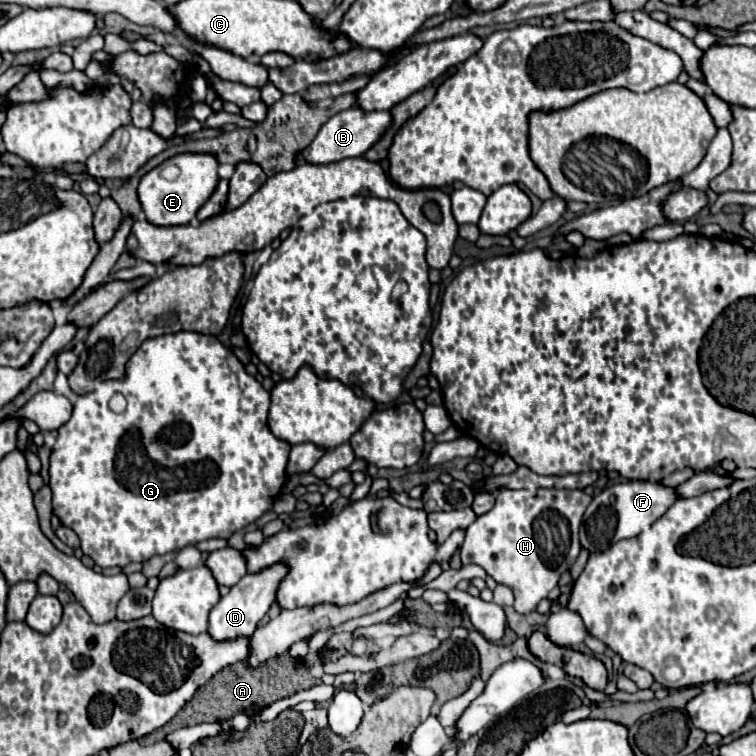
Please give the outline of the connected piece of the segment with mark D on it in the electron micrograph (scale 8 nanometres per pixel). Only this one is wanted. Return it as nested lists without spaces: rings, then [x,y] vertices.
[[[277,564],[271,566],[269,570],[263,570],[261,574],[247,574],[243,576],[235,586],[231,586],[229,594],[223,596],[209,612],[209,636],[215,642],[223,642],[223,640],[235,640],[235,638],[247,638],[249,634],[253,634],[253,630],[257,628],[257,622],[267,614],[269,606],[275,604],[275,590],[277,590],[277,582],[281,582],[281,578],[285,576],[285,566]]]

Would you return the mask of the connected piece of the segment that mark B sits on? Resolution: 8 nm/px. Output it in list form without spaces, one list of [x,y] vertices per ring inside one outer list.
[[[351,106],[343,112],[333,114],[321,126],[321,130],[317,132],[311,146],[301,152],[301,160],[307,160],[311,164],[329,164],[329,162],[337,162],[337,160],[343,160],[343,158],[363,156],[385,134],[385,130],[391,126],[391,122],[393,122],[393,116],[391,116],[389,110],[367,112],[359,106]]]

